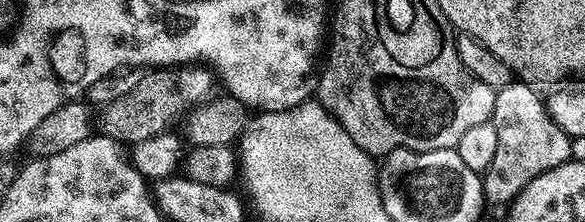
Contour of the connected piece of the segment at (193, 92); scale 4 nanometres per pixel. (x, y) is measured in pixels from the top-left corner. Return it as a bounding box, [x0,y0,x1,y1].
[98,66,213,146]

